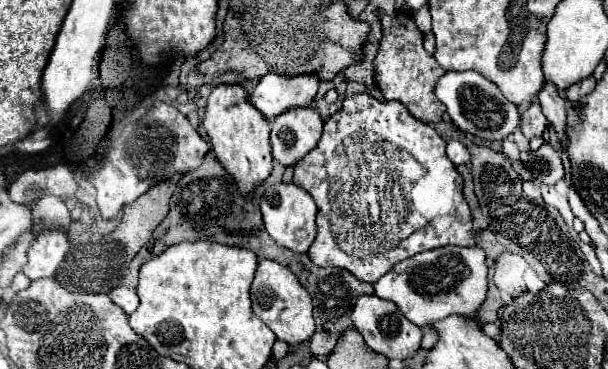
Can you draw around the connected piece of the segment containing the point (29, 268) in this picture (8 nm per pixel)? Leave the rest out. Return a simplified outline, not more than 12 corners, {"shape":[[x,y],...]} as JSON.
{"shape":[[59,230],[35,236],[23,272],[51,278],[63,262],[69,238]]}

